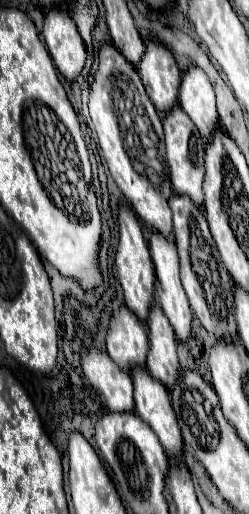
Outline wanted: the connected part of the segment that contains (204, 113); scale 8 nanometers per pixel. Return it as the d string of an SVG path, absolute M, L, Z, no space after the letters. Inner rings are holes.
M191 65L187 73L183 73L179 105L195 123L199 135L209 139L219 123L217 109L215 109L215 93L207 75L195 65Z

